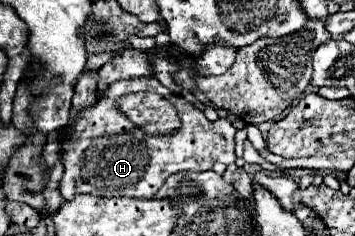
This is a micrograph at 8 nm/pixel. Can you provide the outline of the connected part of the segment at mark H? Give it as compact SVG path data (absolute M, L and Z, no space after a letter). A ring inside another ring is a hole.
M141 77L141 79L129 79L129 81L117 81L109 85L105 95L89 109L85 109L77 123L71 127L71 131L63 131L63 163L65 163L65 175L61 179L61 195L65 201L75 199L77 195L91 193L101 197L153 197L165 179L173 173L181 171L209 171L215 163L231 165L235 163L235 133L237 129L227 119L217 119L211 123L199 109L195 109L191 103L187 103L183 97L169 93L155 77ZM133 91L157 91L169 99L175 109L179 111L179 119L183 127L175 135L147 135L141 129L137 129L117 107L115 101L123 95L129 95Z

